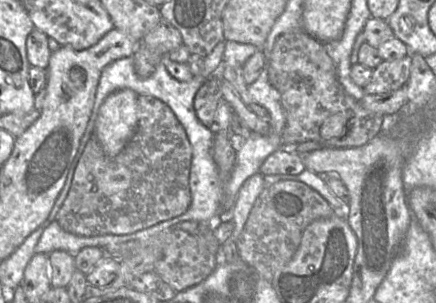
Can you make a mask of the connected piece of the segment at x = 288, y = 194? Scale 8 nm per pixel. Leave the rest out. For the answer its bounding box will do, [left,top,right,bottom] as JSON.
[236,181,333,282]

